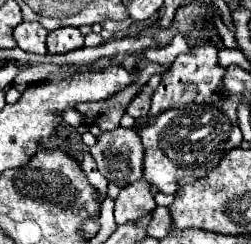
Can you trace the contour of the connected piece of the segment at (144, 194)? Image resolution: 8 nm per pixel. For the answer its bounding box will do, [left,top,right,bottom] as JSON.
[114,179,156,225]

